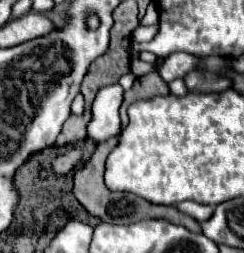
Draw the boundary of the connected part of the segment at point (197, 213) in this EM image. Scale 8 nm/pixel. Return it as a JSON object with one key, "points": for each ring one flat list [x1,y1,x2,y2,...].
{"points":[[179,202,179,204,175,204,175,208,183,214,187,212,197,222,205,222,213,214,213,206,203,206,203,204,197,204,197,202]]}

